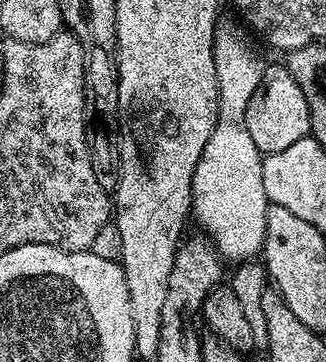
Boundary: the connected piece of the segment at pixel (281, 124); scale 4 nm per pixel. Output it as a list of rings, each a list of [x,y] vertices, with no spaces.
[[[285,64],[270,65],[267,69],[265,66],[261,70],[256,91],[252,91],[252,99],[248,99],[246,126],[248,135],[252,135],[252,143],[256,143],[258,152],[263,155],[284,151],[292,147],[292,143],[310,136],[308,99],[304,99],[300,83],[292,79]]]

